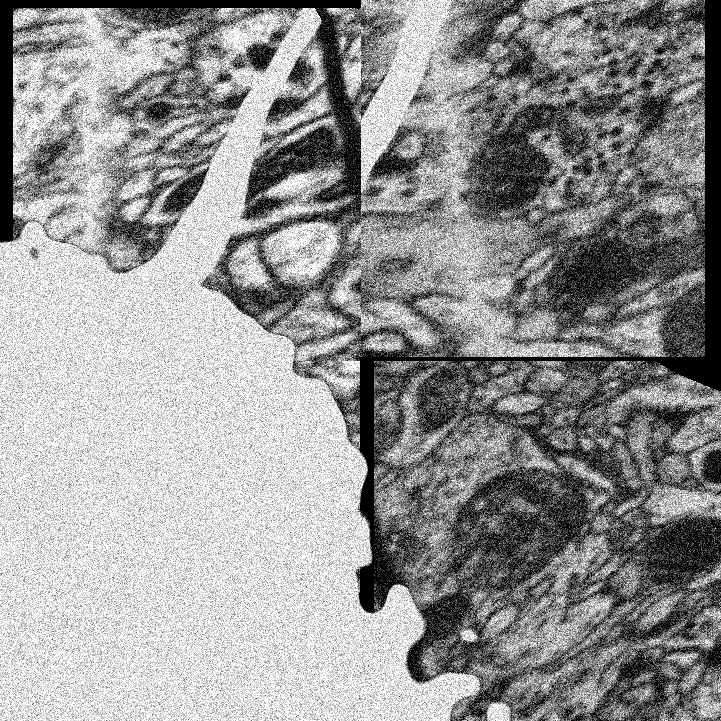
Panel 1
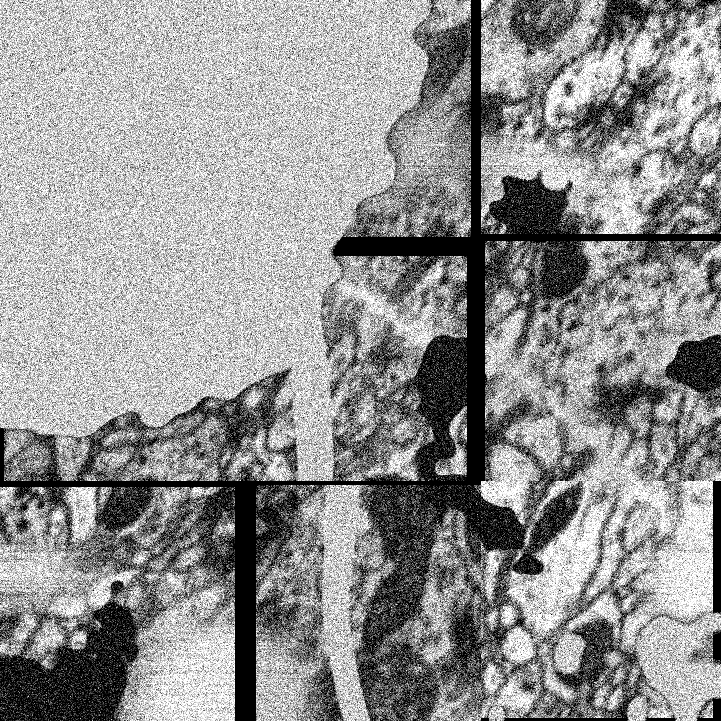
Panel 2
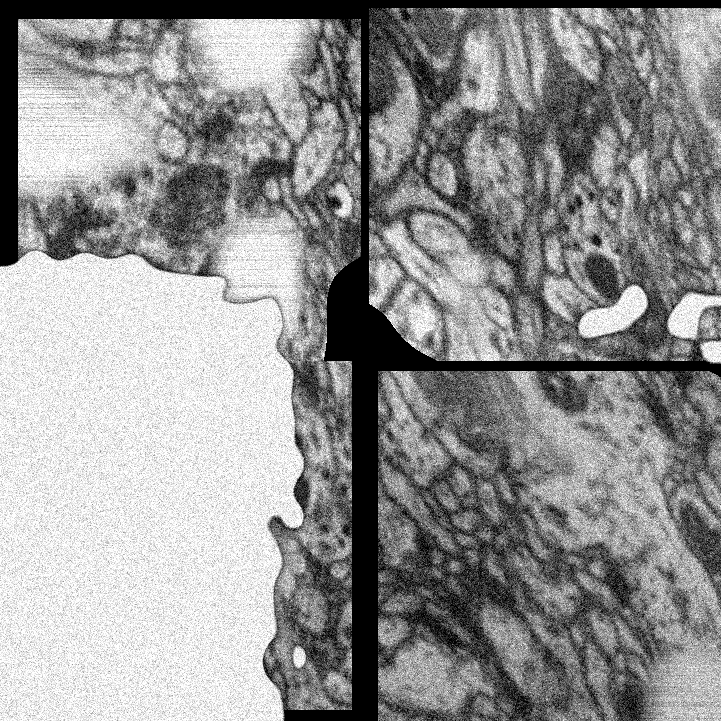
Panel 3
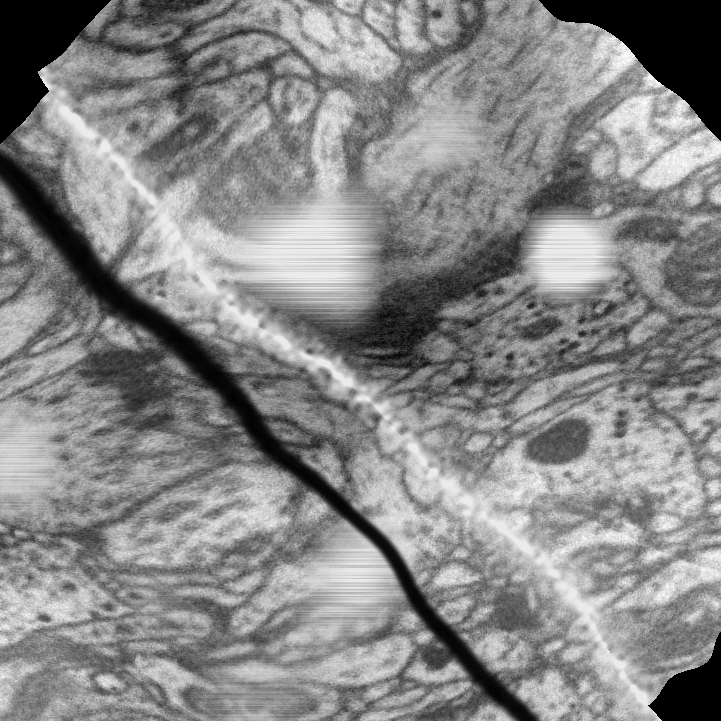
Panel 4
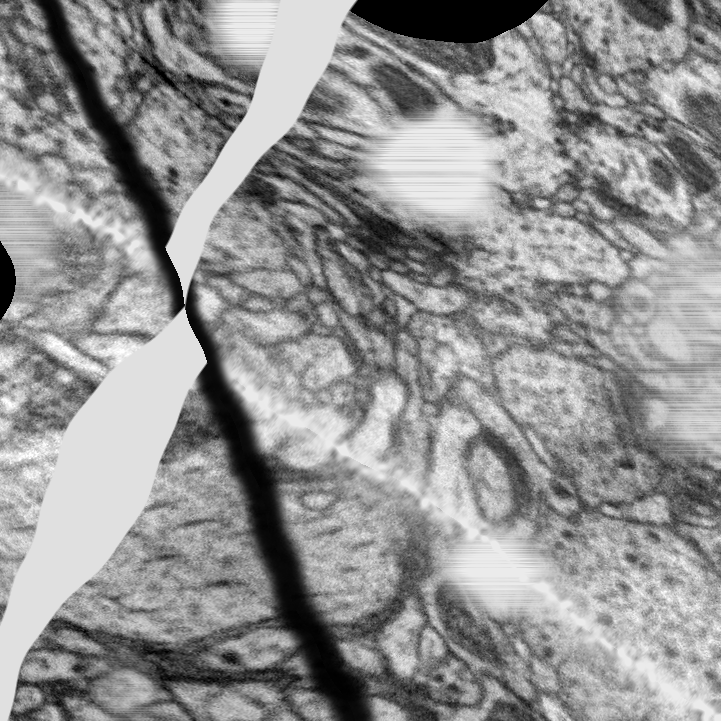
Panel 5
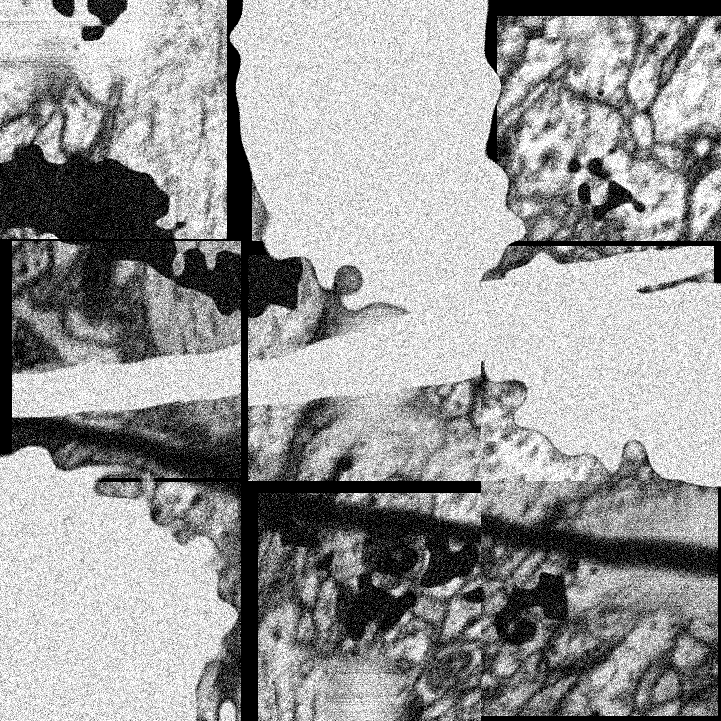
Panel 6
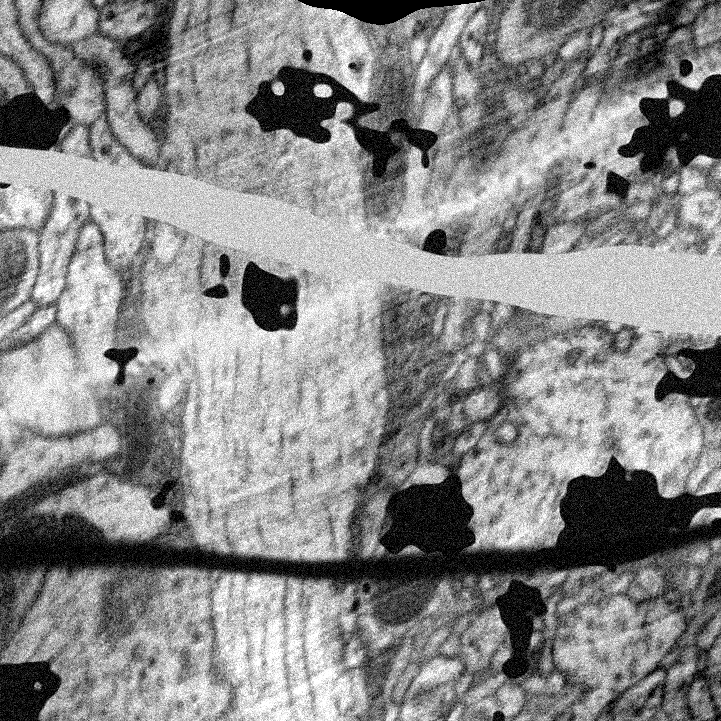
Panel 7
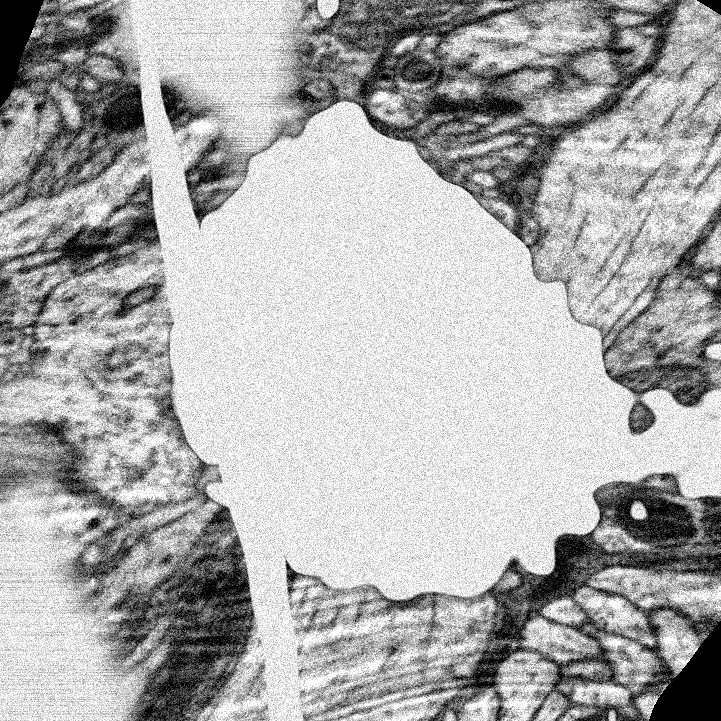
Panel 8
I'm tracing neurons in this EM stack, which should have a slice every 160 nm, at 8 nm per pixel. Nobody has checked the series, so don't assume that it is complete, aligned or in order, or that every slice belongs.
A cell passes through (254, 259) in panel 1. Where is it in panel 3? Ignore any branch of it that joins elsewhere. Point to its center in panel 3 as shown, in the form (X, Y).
(386, 634)

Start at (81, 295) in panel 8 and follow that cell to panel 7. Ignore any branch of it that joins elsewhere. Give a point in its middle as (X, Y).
(607, 438)

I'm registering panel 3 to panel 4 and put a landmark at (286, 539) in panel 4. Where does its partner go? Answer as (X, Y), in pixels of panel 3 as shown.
(163, 122)

